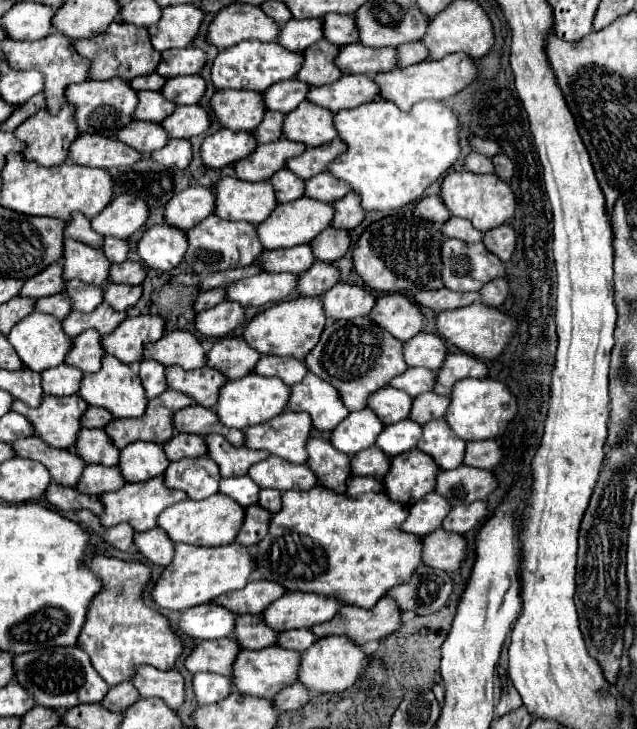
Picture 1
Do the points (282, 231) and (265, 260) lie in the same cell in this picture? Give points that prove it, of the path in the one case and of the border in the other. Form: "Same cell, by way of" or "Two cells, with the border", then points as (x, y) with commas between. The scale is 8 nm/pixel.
Two cells, with the border (265, 249), (277, 250), (278, 248), (294, 248), (294, 246), (311, 244)

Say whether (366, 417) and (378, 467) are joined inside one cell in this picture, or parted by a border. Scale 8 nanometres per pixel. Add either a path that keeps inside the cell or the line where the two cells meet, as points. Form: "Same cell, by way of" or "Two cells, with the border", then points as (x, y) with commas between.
Two cells, with the border (353, 455), (358, 454), (358, 452), (362, 452), (362, 450), (365, 450), (366, 448), (371, 448), (372, 446), (376, 445)

